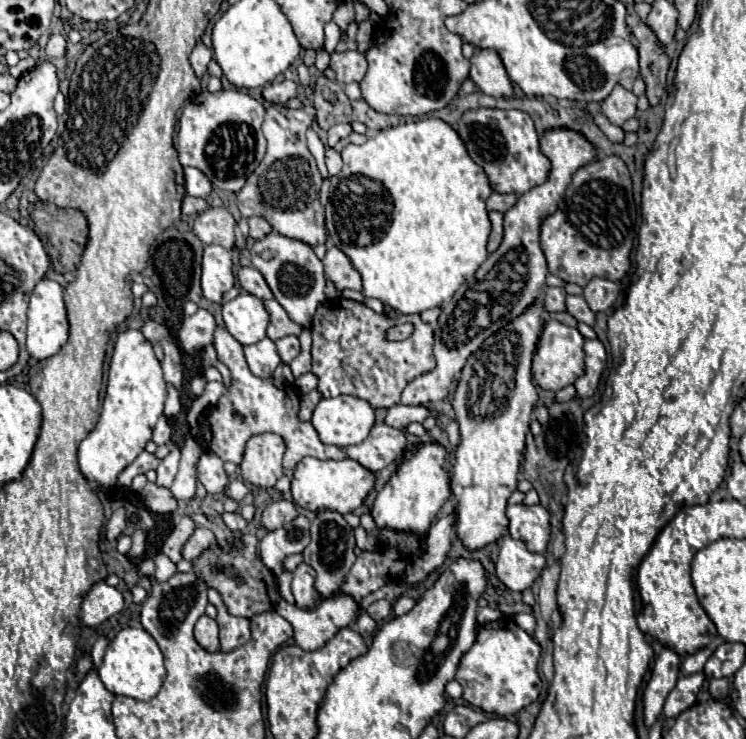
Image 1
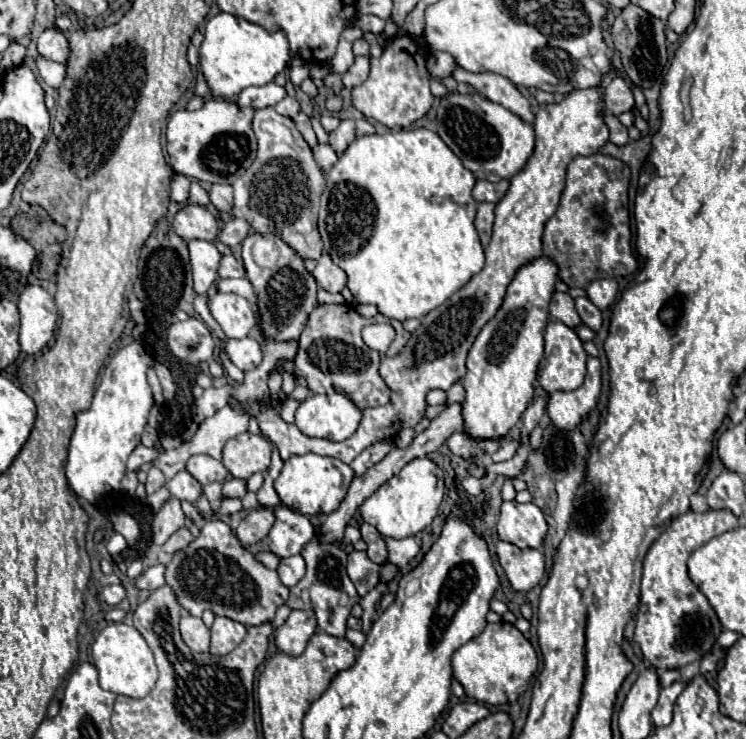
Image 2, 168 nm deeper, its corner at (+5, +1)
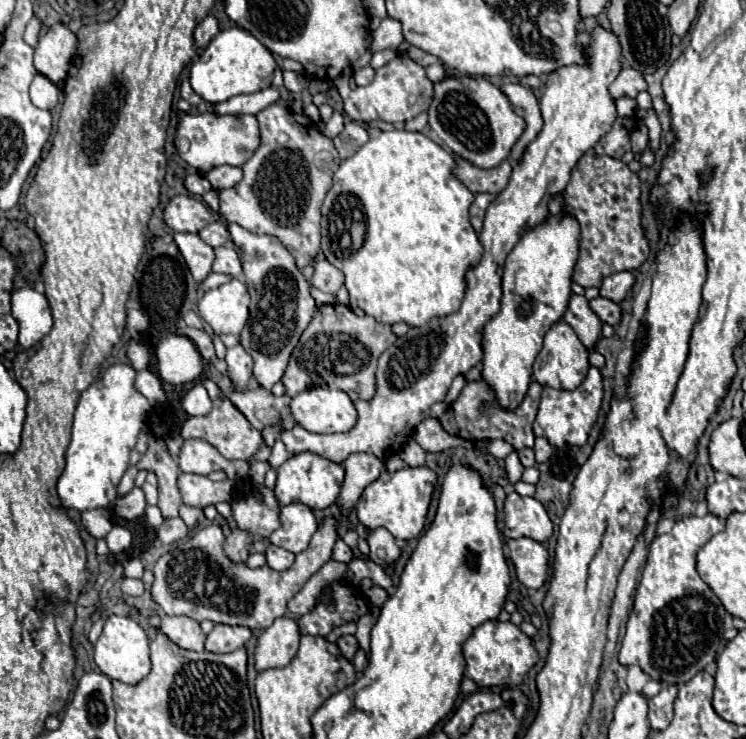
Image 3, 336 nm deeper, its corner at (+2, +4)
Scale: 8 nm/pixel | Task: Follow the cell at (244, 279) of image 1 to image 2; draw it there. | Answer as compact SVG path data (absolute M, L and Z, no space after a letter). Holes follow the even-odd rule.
M223 255L217 275L219 277L245 277L245 269L243 269L243 263L237 261L233 255Z

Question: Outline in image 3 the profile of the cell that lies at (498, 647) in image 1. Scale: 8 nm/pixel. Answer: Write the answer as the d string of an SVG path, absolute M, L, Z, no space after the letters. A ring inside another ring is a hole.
M490 620L478 626L472 632L472 636L464 642L464 660L466 660L464 676L470 676L478 684L478 688L492 686L516 688L522 684L528 670L538 662L538 652L532 640L516 624Z

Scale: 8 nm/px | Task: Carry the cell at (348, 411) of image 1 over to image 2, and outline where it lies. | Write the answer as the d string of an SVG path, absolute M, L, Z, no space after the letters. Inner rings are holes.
M323 381L321 393L313 393L309 399L301 401L297 411L295 411L295 425L299 427L301 433L309 435L309 437L323 437L323 439L331 439L331 441L345 441L349 439L355 429L359 427L361 421L361 409L341 391L333 389L333 385L327 381Z

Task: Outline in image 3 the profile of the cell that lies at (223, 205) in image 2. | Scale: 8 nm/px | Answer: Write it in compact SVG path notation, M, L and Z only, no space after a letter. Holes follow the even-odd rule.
M220 166L220 168L212 168L206 174L206 178L212 184L212 190L220 192L224 188L234 188L242 180L242 170L234 166Z

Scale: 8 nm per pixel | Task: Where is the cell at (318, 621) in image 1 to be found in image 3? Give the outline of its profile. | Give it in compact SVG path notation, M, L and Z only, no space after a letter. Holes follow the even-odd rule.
M292 616L274 620L274 624L258 638L256 670L288 666L298 652L300 636L300 628L296 628L296 620L292 620Z

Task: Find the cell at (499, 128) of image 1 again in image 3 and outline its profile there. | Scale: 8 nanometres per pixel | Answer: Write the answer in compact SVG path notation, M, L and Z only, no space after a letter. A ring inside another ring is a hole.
M446 78L434 84L434 100L428 108L428 126L440 142L458 158L478 168L496 168L512 152L526 122L514 114L508 98L484 78Z

